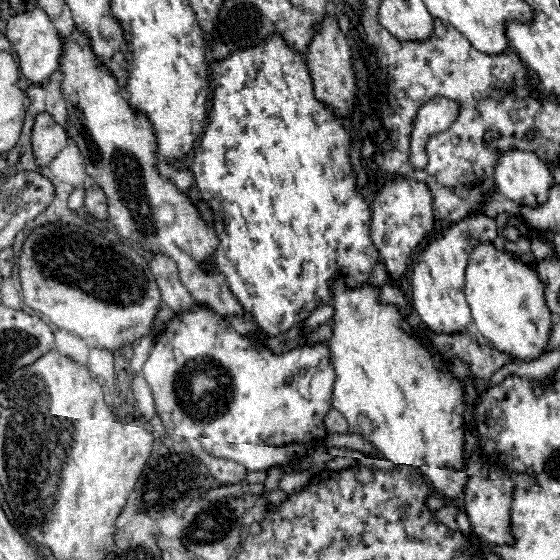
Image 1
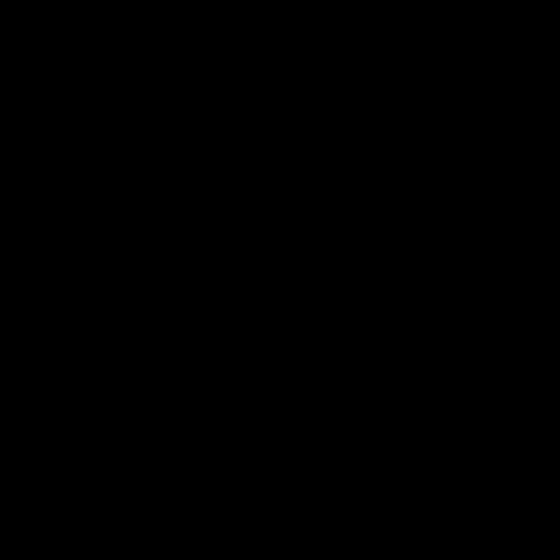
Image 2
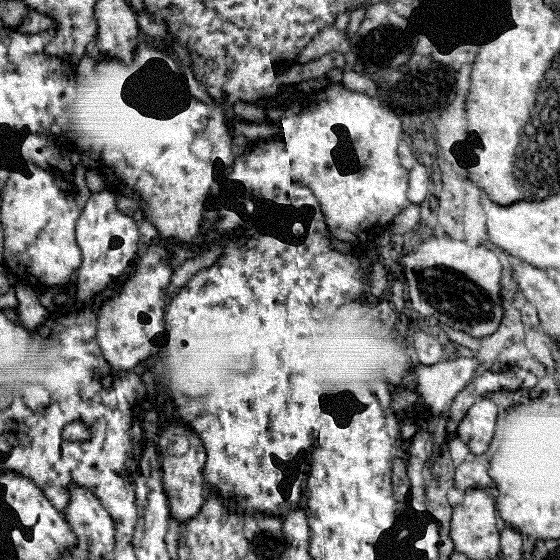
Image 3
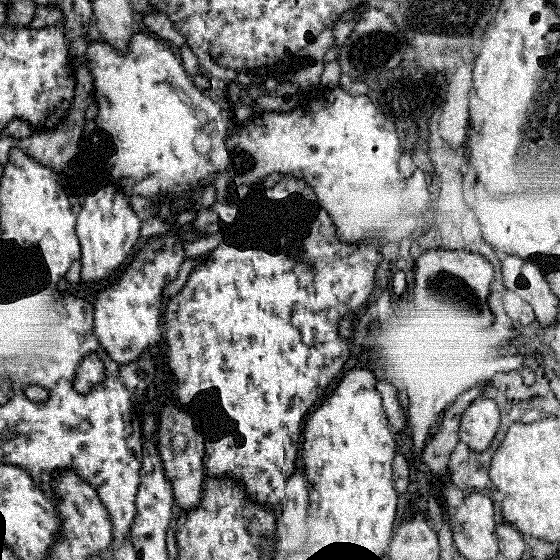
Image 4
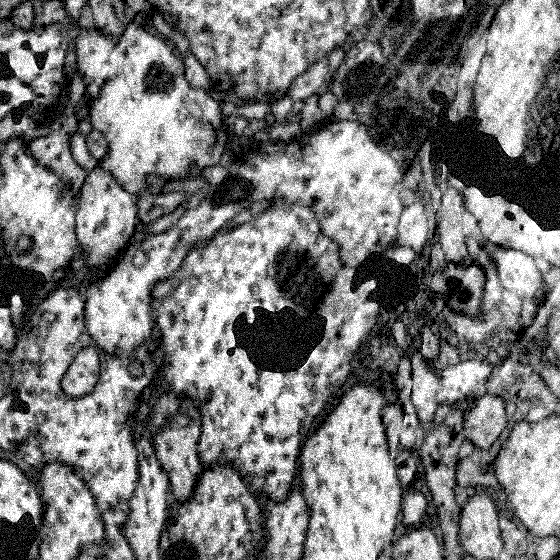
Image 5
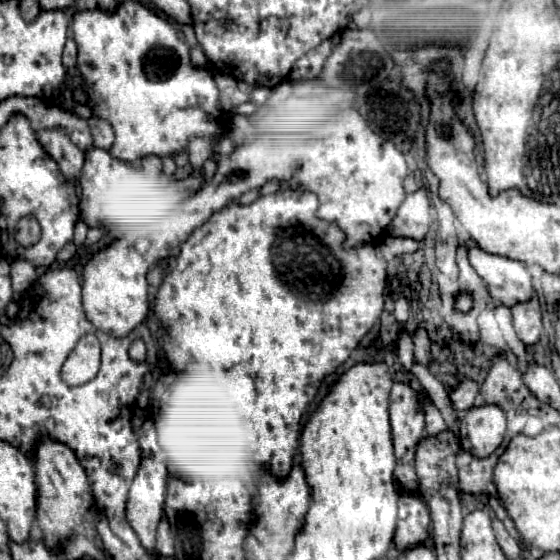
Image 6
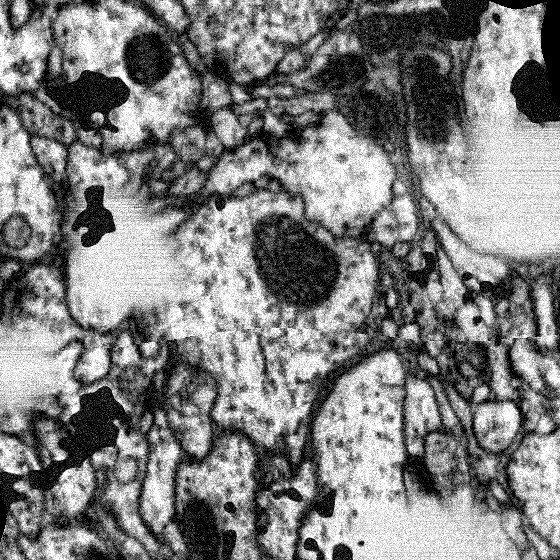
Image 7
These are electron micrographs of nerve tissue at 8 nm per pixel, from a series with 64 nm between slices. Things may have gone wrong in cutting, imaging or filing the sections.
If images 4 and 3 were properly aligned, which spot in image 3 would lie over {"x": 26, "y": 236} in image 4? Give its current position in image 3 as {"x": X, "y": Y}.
{"x": 25, "y": 238}

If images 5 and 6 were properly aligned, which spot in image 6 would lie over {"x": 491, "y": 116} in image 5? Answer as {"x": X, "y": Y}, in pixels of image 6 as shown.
{"x": 489, "y": 130}

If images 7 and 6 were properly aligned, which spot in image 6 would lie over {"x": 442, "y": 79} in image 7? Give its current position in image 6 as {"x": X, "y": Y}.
{"x": 455, "y": 78}

